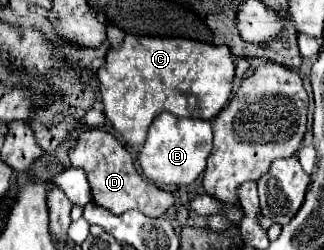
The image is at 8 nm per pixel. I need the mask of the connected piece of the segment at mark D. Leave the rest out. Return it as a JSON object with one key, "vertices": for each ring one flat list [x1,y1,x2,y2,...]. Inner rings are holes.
{"vertices":[[98,129,84,131,78,137,76,147,70,149,70,163,74,167,80,167,86,171,94,201,100,207,112,211,114,215,122,215,130,209,138,209,148,217,162,217,174,205,172,193,146,181,136,171,136,167,132,165,132,155,126,151,126,147,112,133,98,131]]}

